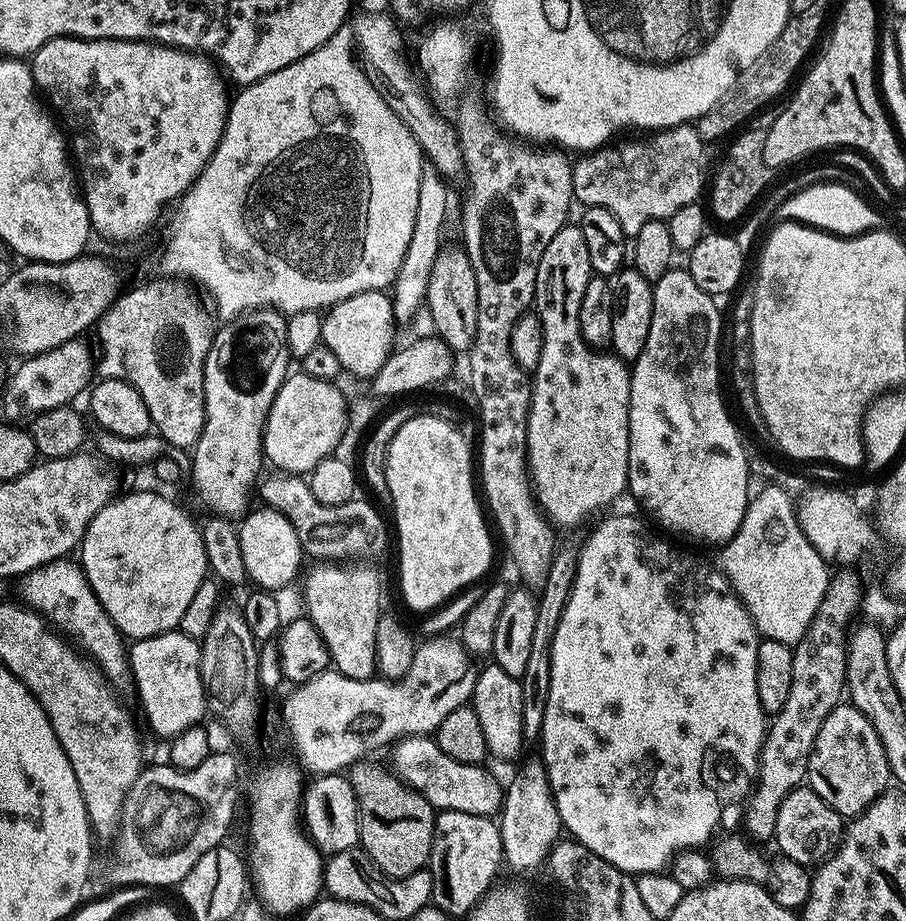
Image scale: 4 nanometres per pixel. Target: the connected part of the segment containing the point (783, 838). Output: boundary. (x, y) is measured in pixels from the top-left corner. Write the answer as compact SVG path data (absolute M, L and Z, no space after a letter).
M807 786L795 788L780 804L776 811L776 831L774 841L785 852L793 864L805 866L819 865L840 848L846 832L845 817L839 816L834 809L818 794Z

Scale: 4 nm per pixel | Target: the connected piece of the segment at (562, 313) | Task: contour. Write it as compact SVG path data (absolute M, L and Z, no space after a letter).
M565 226L550 238L546 250L536 267L536 299L534 301L534 311L540 317L542 330L544 331L544 341L542 342L542 354L538 366L534 369L531 377L532 401L528 407L528 470L530 473L530 483L534 489L534 499L542 509L545 517L557 529L572 528L575 524L580 524L591 512L596 512L599 508L604 508L607 504L612 504L620 495L625 495L628 487L628 464L630 450L630 430L628 429L628 419L630 418L630 396L632 390L632 373L629 365L615 354L607 356L604 352L591 352L588 349L586 333L582 327L580 311L582 302L586 294L586 286L589 278L593 275L592 263L590 262L590 250L586 248L586 238L582 234L579 226Z

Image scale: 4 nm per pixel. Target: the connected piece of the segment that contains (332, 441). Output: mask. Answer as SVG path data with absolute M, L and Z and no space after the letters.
M303 370L289 375L280 385L278 394L268 410L268 419L264 422L264 454L267 463L273 464L273 469L284 474L311 473L318 462L333 455L339 449L346 426L345 393L336 389L337 385L331 380L307 376Z

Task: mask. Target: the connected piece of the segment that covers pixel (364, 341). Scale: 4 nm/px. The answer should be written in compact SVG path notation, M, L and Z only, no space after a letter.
M377 290L354 294L332 305L323 317L322 342L334 350L341 367L356 378L371 378L394 351L394 321L392 296L387 291Z

